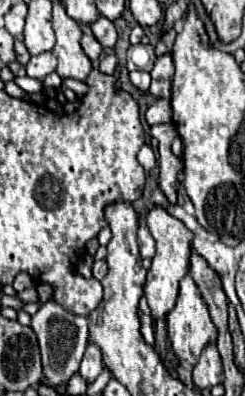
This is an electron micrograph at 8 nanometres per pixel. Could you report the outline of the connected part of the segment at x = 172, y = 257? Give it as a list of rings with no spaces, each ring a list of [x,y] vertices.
[[[152,208],[146,216],[146,224],[150,234],[156,240],[156,256],[152,258],[152,266],[148,270],[146,276],[146,284],[144,284],[144,296],[148,300],[150,306],[150,314],[154,320],[164,318],[176,304],[178,298],[178,282],[188,274],[190,268],[190,240],[192,240],[192,232],[174,216],[170,216],[166,210],[162,208]]]

